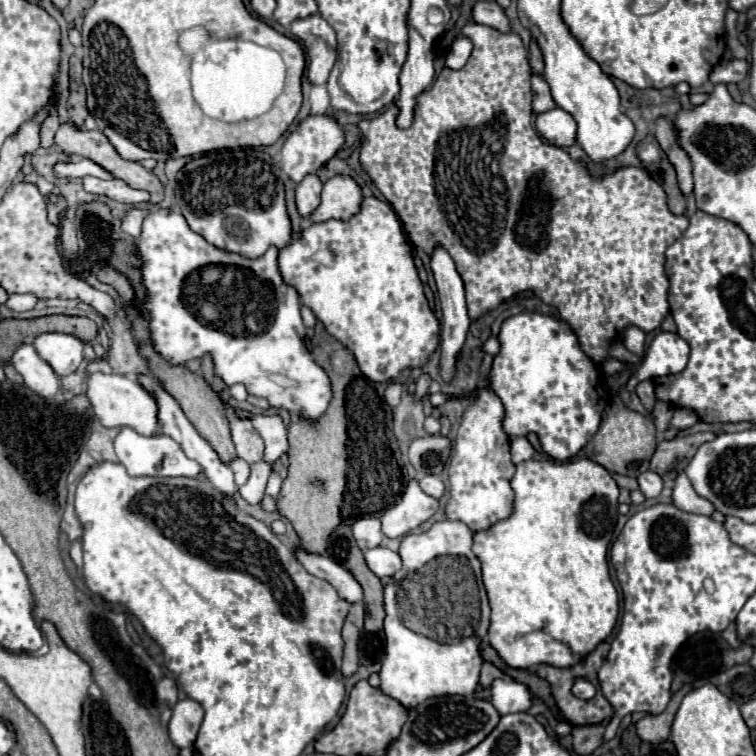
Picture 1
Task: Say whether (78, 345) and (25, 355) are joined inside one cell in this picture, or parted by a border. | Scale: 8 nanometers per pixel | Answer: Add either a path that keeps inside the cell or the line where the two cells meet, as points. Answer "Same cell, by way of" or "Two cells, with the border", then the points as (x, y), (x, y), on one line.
Two cells, with the border (32, 342), (40, 358), (50, 364), (60, 378)

